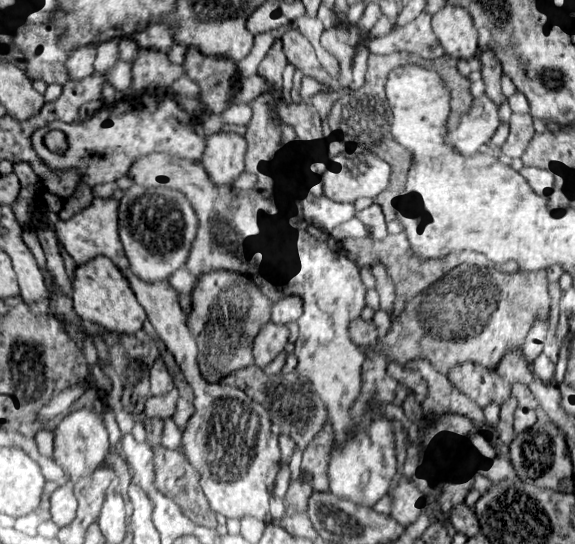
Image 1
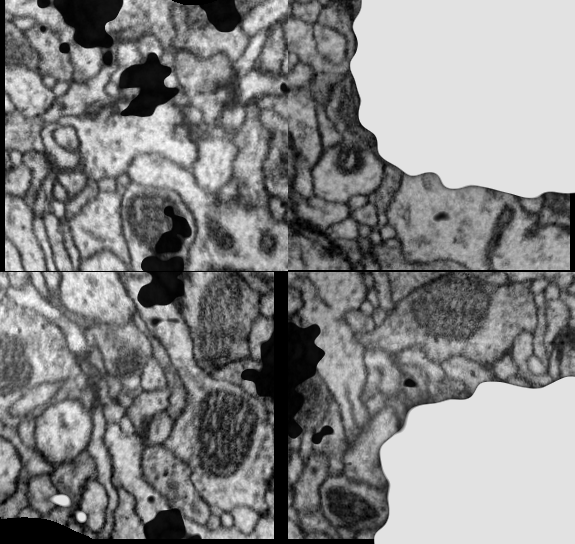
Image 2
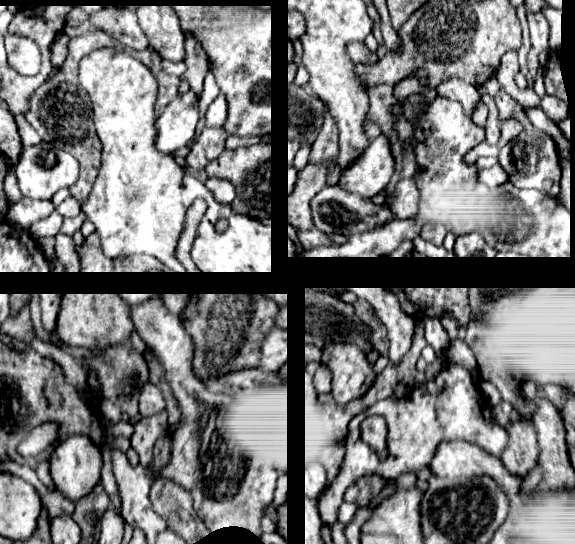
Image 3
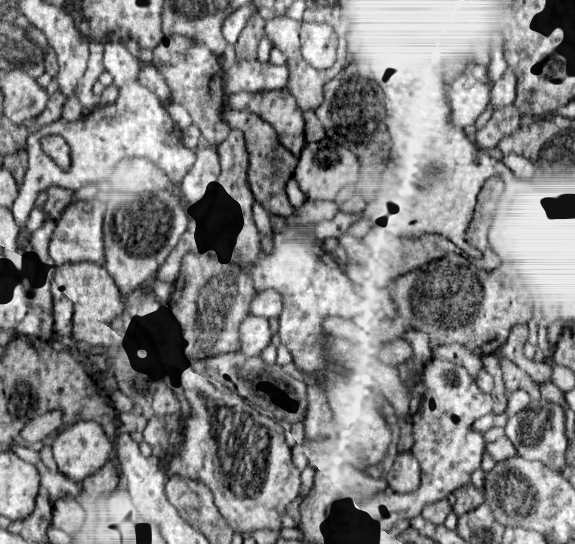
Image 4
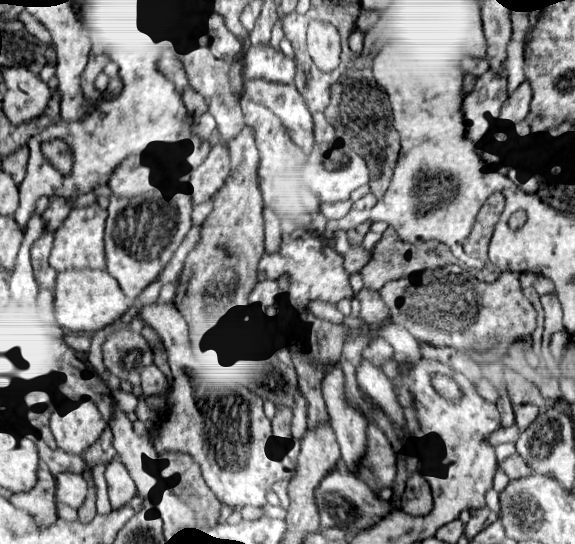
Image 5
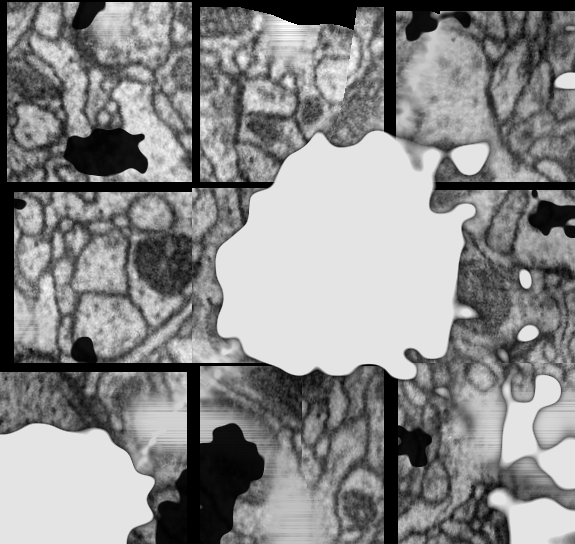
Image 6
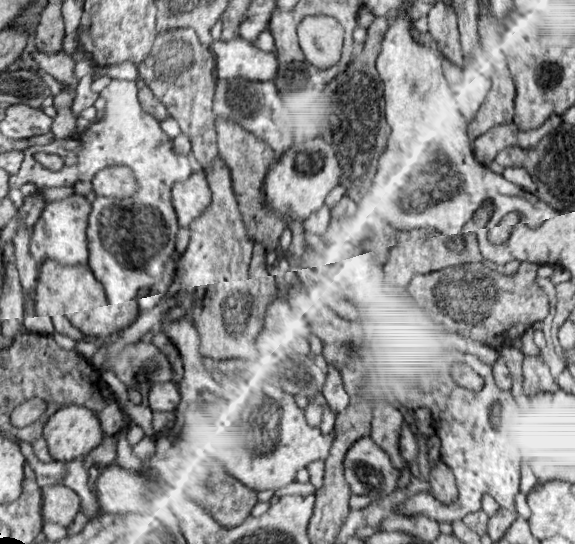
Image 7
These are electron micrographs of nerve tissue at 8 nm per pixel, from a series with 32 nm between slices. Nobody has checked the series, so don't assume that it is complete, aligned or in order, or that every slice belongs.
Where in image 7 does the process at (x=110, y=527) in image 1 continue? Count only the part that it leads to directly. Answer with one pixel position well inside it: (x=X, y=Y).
(x=120, y=492)

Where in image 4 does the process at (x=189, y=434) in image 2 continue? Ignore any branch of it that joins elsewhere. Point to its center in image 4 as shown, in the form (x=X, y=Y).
(x=253, y=478)

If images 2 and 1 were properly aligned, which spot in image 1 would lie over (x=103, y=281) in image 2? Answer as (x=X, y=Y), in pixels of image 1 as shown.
(x=115, y=290)

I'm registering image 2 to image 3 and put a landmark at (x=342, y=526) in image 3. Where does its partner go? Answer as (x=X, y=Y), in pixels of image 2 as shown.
(x=53, y=220)

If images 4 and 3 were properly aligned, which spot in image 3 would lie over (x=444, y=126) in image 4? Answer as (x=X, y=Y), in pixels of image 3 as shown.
(x=155, y=149)

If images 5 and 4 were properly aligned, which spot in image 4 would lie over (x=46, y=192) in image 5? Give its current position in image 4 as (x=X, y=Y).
(x=45, y=184)

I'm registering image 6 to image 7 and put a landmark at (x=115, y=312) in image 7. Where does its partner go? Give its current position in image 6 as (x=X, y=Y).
(x=121, y=335)

